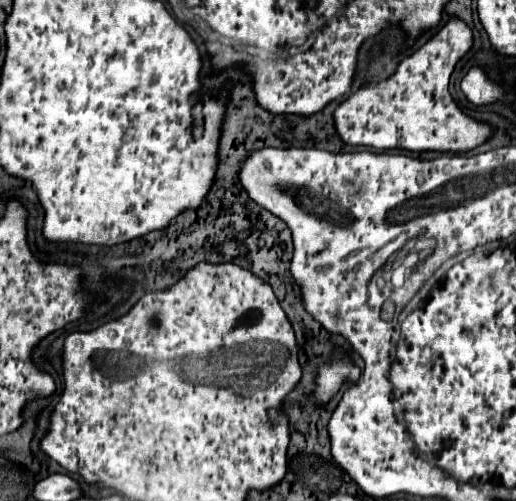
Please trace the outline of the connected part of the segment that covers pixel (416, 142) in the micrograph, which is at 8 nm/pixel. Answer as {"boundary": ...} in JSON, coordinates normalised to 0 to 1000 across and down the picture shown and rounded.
{"boundary":[[[878,34],[816,96],[785,112],[754,156],[703,168],[688,188],[669,196],[649,228],[649,259],[657,275],[676,291],[719,291],[731,299],[797,299],[797,303],[909,303],[940,287],[955,271],[955,251],[948,244],[905,232],[870,188],[870,156],[893,112],[917,96],[917,64],[897,40]]]}

